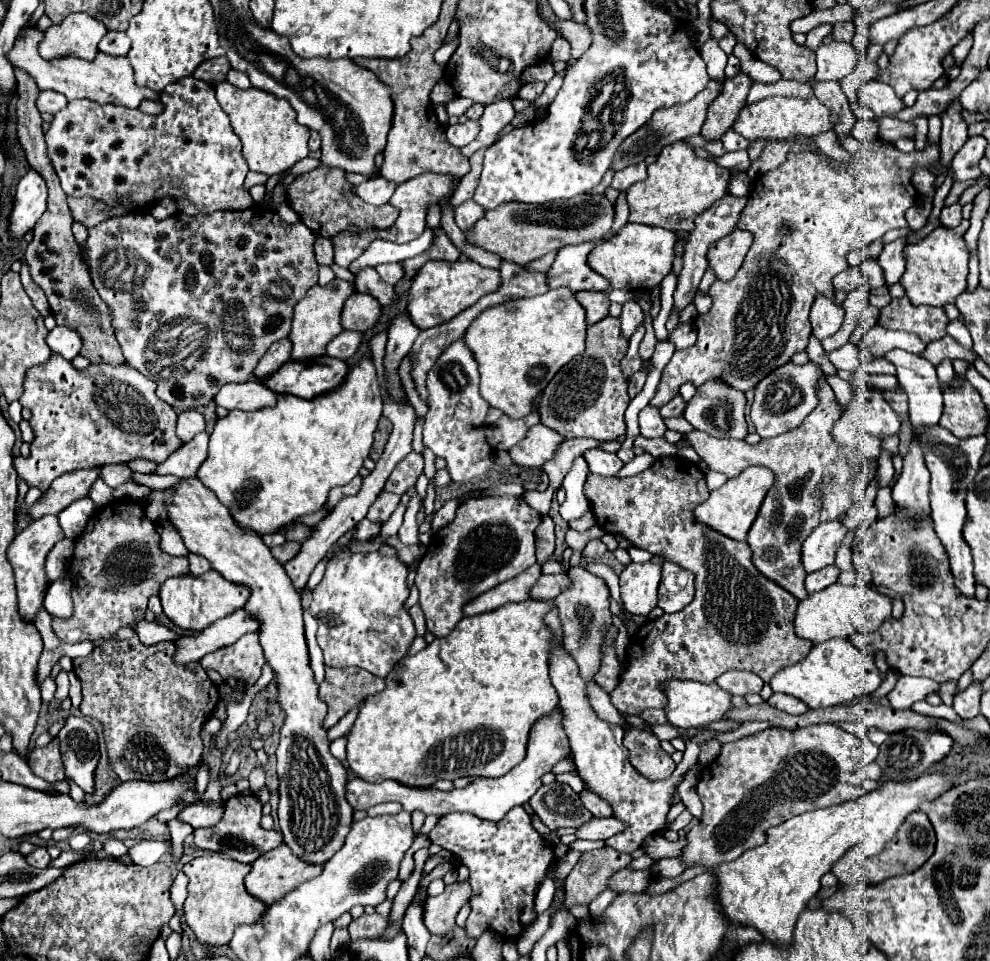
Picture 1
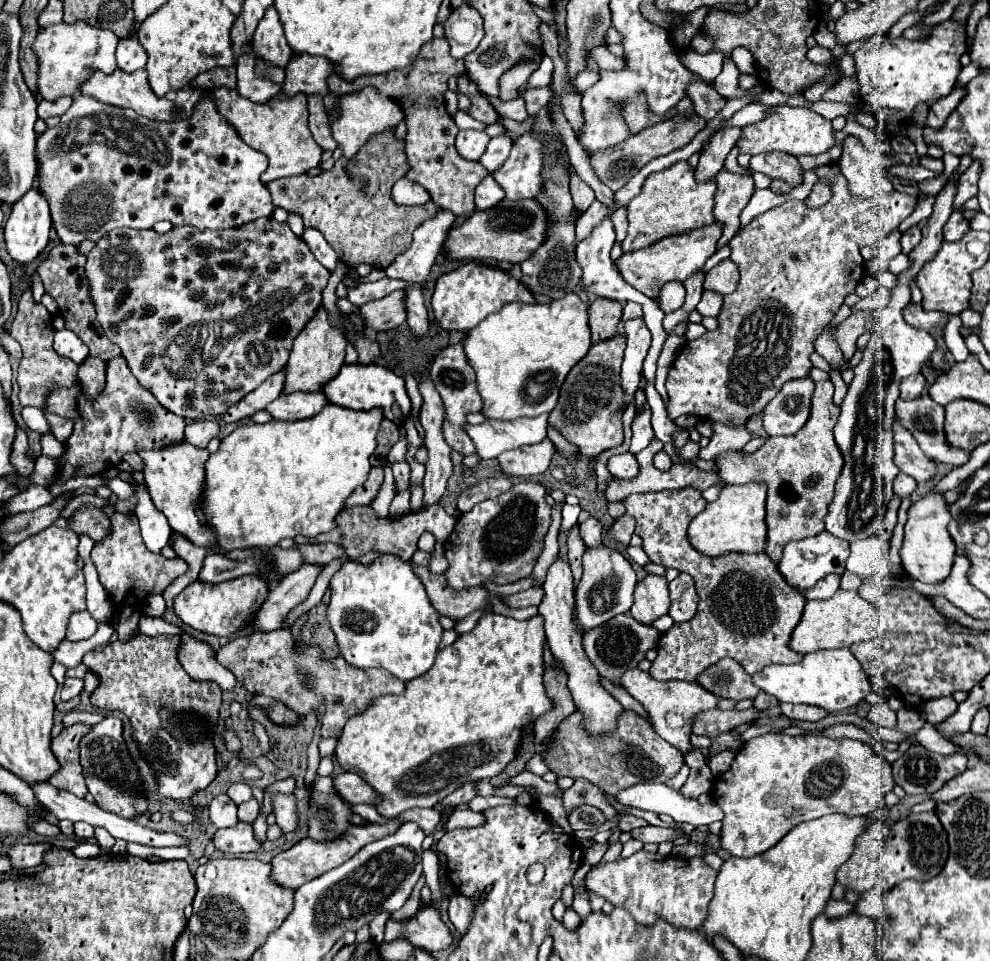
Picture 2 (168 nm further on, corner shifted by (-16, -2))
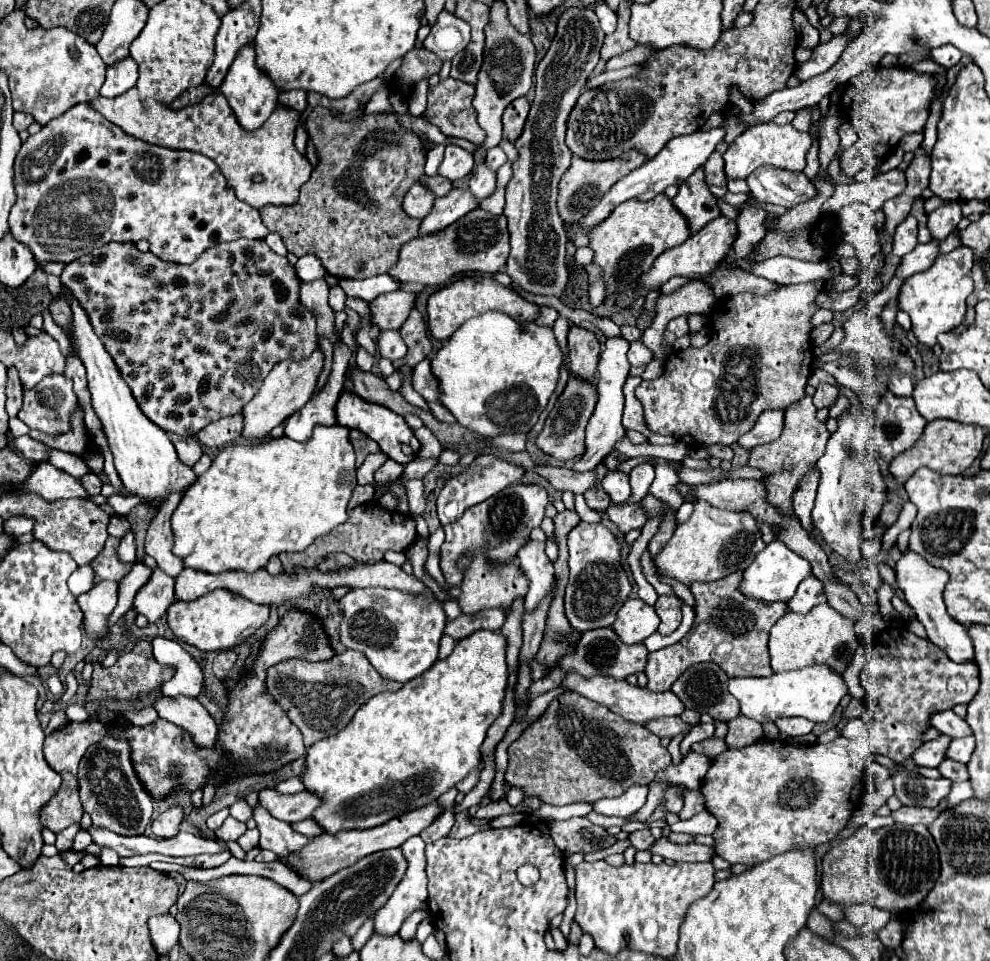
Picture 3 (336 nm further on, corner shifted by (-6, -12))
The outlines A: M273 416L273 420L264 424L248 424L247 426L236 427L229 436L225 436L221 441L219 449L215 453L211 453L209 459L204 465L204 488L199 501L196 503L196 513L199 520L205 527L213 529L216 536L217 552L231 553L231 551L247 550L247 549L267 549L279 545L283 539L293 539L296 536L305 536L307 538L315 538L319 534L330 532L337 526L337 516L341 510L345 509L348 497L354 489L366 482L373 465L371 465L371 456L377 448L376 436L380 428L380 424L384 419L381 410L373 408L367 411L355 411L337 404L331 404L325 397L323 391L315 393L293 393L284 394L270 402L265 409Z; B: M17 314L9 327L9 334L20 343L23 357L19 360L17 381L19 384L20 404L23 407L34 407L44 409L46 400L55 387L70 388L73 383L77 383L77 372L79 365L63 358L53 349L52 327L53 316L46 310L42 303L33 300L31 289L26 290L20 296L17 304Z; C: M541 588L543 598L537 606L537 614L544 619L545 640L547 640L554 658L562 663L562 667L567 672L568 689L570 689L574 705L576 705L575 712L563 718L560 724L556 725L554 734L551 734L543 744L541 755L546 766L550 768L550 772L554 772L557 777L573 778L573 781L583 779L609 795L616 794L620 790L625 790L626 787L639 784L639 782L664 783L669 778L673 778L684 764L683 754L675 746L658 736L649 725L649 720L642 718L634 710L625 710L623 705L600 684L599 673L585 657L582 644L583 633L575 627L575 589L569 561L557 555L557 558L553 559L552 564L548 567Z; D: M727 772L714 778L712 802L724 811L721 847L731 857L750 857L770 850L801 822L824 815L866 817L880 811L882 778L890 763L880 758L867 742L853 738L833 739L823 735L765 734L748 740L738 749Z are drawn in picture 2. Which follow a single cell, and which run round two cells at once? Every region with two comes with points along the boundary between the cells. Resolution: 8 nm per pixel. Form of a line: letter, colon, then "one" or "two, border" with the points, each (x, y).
A: two, border (328, 403), (316, 413), (304, 419), (274, 419)
B: one
C: two, border (576, 709), (584, 718), (584, 727), (594, 735), (611, 731), (624, 709)
D: one

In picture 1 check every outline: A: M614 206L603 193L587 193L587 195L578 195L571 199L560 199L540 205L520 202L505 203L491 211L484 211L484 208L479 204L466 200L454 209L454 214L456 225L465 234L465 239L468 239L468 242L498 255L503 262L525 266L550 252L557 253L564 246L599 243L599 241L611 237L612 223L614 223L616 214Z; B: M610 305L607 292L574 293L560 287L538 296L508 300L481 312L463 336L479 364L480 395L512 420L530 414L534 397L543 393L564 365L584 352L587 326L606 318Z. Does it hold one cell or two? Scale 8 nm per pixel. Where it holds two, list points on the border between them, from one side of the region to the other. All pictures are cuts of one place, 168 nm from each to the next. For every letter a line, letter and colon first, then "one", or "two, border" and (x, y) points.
A: two, border (485, 211), (475, 222), (470, 233), (465, 235)
B: two, border (575, 293), (575, 298), (585, 310), (585, 322), (587, 325)

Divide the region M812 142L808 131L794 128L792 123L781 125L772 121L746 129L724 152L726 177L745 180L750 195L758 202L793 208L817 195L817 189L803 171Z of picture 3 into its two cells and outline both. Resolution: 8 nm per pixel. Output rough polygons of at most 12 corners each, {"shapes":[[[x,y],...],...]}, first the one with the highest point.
{"shapes":[[[774,121],[746,129],[724,152],[728,179],[758,167],[799,172],[812,136]],[[758,167],[745,178],[758,202],[793,208],[817,189],[804,171]]]}

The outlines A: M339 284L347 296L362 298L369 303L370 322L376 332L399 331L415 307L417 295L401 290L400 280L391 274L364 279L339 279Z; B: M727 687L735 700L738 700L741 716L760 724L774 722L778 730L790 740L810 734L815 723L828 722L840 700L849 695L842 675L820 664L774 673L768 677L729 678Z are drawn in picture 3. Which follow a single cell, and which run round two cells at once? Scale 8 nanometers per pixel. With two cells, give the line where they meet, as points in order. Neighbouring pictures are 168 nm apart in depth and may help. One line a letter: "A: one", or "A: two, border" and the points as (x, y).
A: two, border (399, 289), (382, 293), (369, 303)
B: two, border (774, 722), (783, 716), (800, 716), (810, 719), (814, 723)

